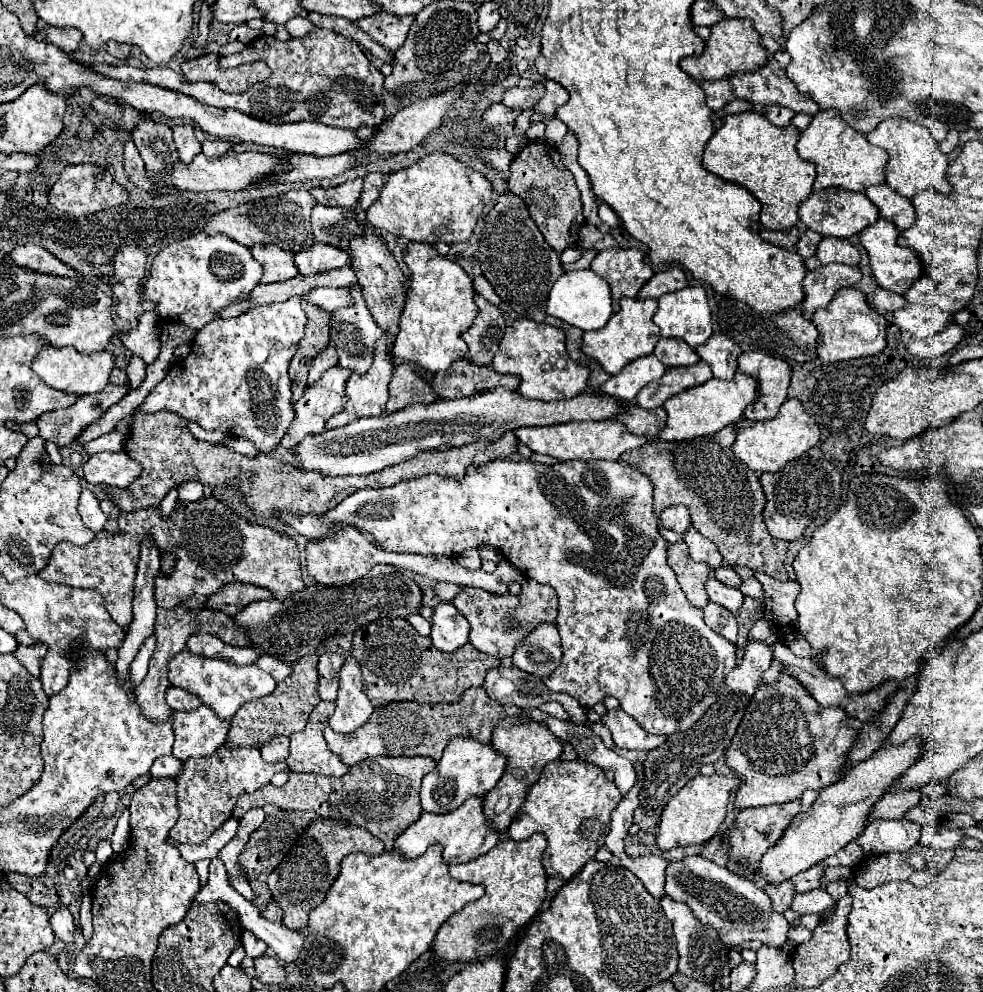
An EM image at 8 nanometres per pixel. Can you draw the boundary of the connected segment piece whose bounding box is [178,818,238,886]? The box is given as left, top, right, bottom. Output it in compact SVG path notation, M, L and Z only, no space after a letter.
M230 818L204 844L178 844L178 850L180 850L182 858L188 860L188 862L196 862L196 870L198 870L198 876L200 876L200 886L208 880L208 864L210 864L210 860L216 858L218 852L234 838L236 830L238 830L238 820Z

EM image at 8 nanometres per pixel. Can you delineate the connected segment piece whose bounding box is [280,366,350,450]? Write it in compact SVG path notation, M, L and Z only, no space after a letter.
M334 366L334 368L330 368L328 372L324 372L322 374L322 378L314 384L314 386L308 386L306 388L306 392L304 392L304 396L294 404L294 410L296 410L296 418L294 418L294 422L290 424L290 428L288 428L288 432L286 432L286 436L282 438L282 442L280 442L280 446L282 448L288 448L288 450L292 450L292 448L296 448L296 444L300 444L300 440L302 438L306 438L306 436L310 436L310 434L322 434L326 428L326 420L330 418L330 416L334 416L334 414L338 414L342 408L344 408L344 402L346 402L346 380L348 380L348 370L344 370L344 368L340 368L340 366Z

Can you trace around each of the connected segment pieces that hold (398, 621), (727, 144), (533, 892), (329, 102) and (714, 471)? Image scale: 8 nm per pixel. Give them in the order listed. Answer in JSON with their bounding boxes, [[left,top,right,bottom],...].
[[352,618,500,708],[702,110,816,230],[432,834,546,962],[88,28,384,128],[618,404,788,580]]

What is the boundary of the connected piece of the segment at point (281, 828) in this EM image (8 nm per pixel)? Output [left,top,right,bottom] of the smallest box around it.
[238,810,316,910]

